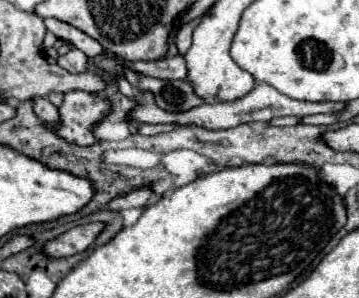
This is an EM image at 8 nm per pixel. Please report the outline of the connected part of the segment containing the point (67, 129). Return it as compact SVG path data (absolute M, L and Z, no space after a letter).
M68 92L64 94L64 102L58 108L60 124L46 124L52 128L60 138L68 140L76 146L92 146L98 138L92 134L92 128L110 114L110 100L100 98L94 102L92 94L88 92Z

